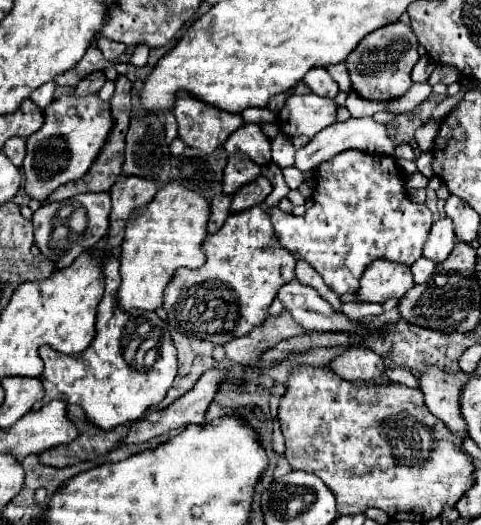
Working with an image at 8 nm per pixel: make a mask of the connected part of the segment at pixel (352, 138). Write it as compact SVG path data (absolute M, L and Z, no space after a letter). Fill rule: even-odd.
M351 117L345 123L335 121L335 125L329 125L327 129L323 129L323 133L319 133L319 137L313 137L303 149L299 149L295 157L295 167L301 171L317 169L317 165L331 159L335 153L347 151L347 149L359 149L359 151L367 151L373 155L393 155L395 153L395 145L387 133L387 125L377 123L373 117L363 117L363 119Z

